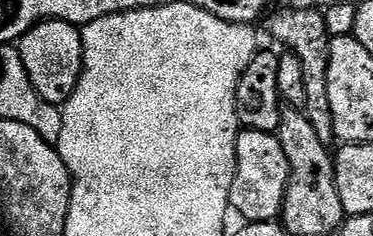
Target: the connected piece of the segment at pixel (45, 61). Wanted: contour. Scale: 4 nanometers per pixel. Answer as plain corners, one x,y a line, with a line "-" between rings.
42,21
17,42
20,59
24,61
32,87
39,93
40,99
57,107
66,104
72,91
76,91
76,83
82,74
83,44
84,37
79,26
69,25
67,21

